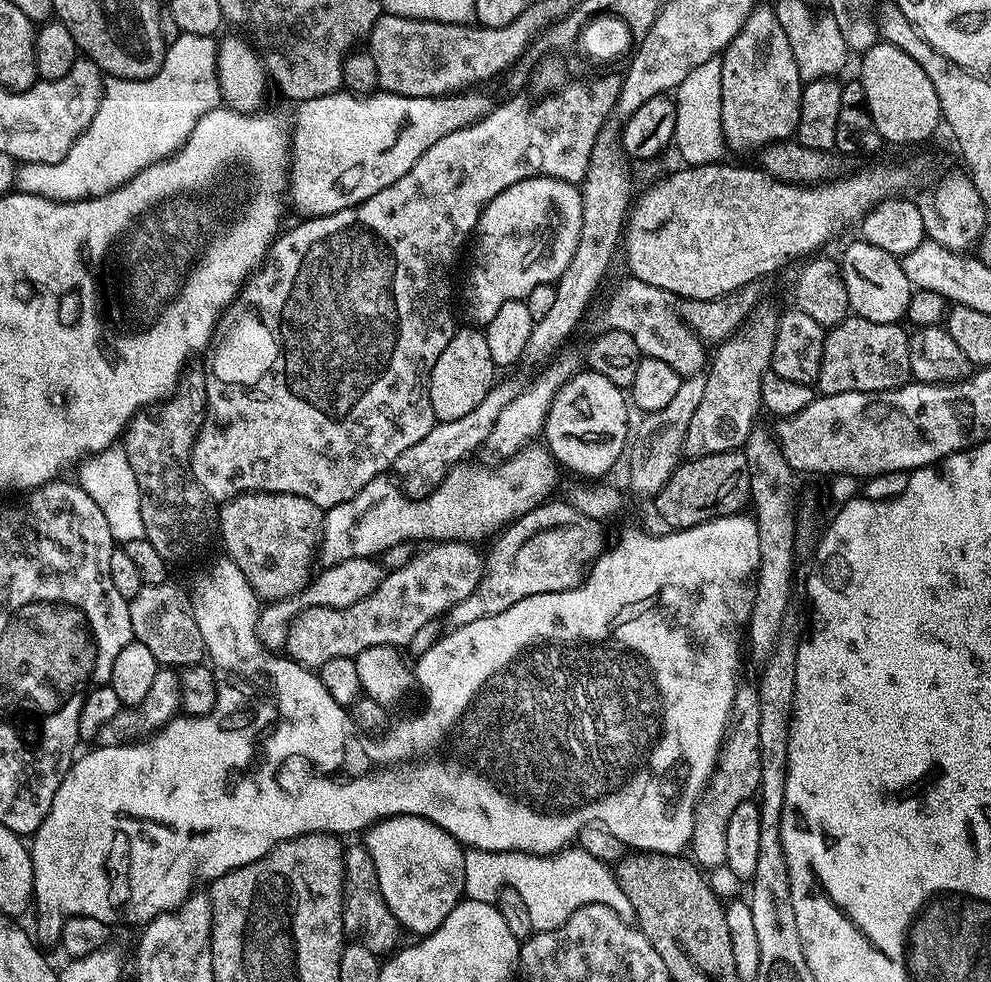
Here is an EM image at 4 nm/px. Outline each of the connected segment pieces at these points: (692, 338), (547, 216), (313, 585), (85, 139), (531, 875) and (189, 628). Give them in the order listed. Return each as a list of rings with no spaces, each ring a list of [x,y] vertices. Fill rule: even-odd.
[[[627,278],[608,296],[600,312],[601,329],[622,330],[638,342],[638,350],[650,358],[662,358],[682,378],[699,376],[706,368],[705,341],[689,327],[672,293],[658,290],[635,278]]]
[[[535,176],[502,190],[481,209],[470,244],[472,265],[464,284],[464,304],[472,319],[469,321],[486,326],[498,314],[502,302],[524,300],[534,286],[555,284],[574,258],[581,228],[582,202],[577,185]]]
[[[363,556],[362,558],[346,558],[342,562],[325,567],[324,573],[317,575],[308,585],[296,596],[288,600],[273,600],[265,603],[260,610],[260,617],[256,623],[258,638],[269,650],[283,649],[285,636],[288,633],[288,626],[296,617],[297,612],[307,608],[345,608],[354,606],[354,602],[362,602],[383,582],[386,575],[386,568],[380,565],[379,559]]]
[[[181,32],[173,44],[165,47],[164,61],[158,74],[145,80],[105,79],[104,97],[100,99],[98,110],[90,126],[70,148],[66,158],[53,164],[20,164],[16,170],[15,187],[19,191],[44,196],[48,200],[91,200],[93,196],[110,194],[115,188],[121,188],[123,184],[133,180],[142,170],[176,155],[190,138],[200,119],[221,107],[220,83],[216,78],[217,47],[217,41],[213,37]]]
[[[570,846],[553,855],[549,862],[526,860],[526,892],[530,892],[532,906],[528,909],[533,931],[545,932],[564,924],[566,918],[584,905],[606,905],[614,910],[622,922],[633,925],[634,908],[616,882],[611,869],[578,846]]]
[[[172,583],[144,584],[138,594],[134,594],[134,598],[128,602],[132,634],[138,642],[142,642],[142,646],[154,653],[161,666],[199,664],[206,656],[202,630],[198,630],[198,622],[194,622],[189,597]]]

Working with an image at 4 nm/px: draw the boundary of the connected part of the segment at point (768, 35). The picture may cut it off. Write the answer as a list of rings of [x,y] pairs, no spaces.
[[[760,2],[752,9],[752,13],[748,15],[746,22],[742,26],[742,30],[738,30],[736,37],[724,49],[720,65],[722,66],[722,130],[724,131],[724,140],[729,145],[732,143],[737,144],[740,148],[756,148],[755,150],[760,150],[766,144],[775,144],[778,140],[790,140],[795,137],[798,118],[800,117],[800,90],[802,81],[798,72],[798,63],[796,63],[794,52],[790,48],[789,39],[786,38],[786,33],[782,30],[782,25],[776,17],[776,9],[771,3],[764,4],[764,2]]]

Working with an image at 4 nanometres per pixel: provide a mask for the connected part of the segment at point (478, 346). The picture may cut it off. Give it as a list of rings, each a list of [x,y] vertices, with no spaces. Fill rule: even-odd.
[[[476,326],[467,327],[461,327],[452,335],[450,342],[446,342],[446,350],[438,354],[434,370],[430,370],[428,393],[437,421],[466,418],[466,414],[490,394],[492,385],[498,380],[498,369],[494,358],[490,358],[490,346],[486,346],[483,331]]]

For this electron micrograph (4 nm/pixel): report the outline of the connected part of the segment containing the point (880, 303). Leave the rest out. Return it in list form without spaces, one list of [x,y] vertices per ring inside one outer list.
[[[856,238],[845,250],[844,260],[841,259],[839,265],[840,277],[844,279],[848,295],[848,306],[855,315],[883,324],[900,324],[907,317],[914,289],[900,268],[897,257],[886,254],[886,250],[878,250],[878,246],[870,246],[870,242],[862,238]]]

